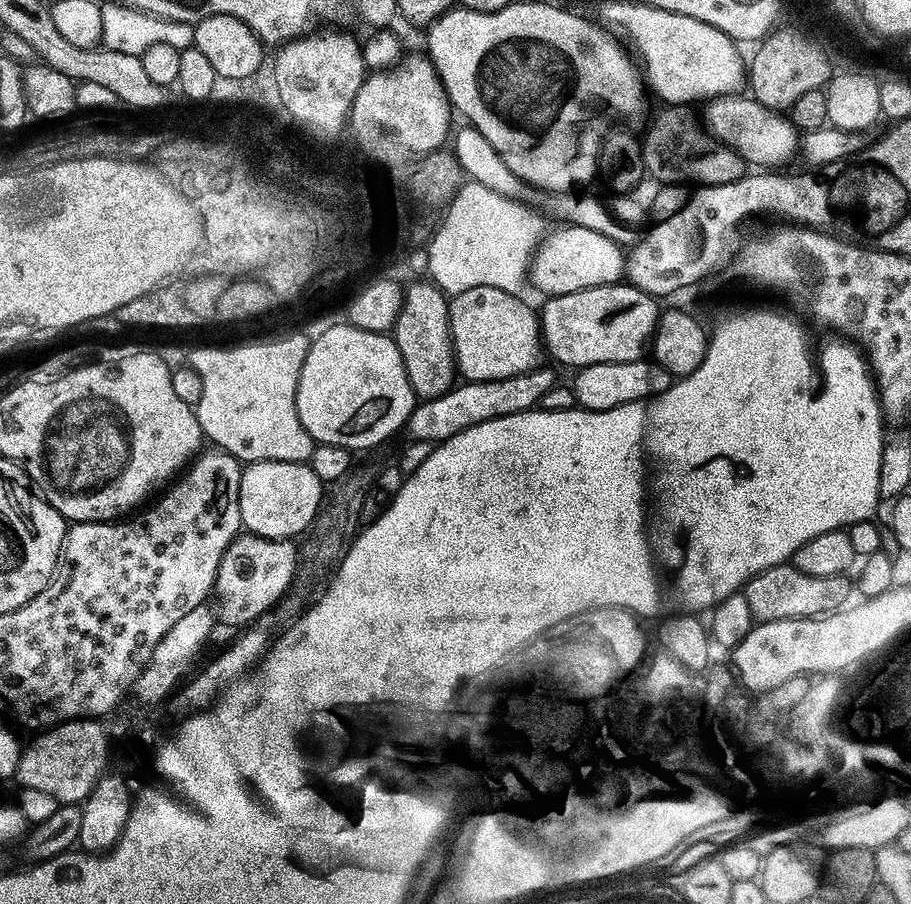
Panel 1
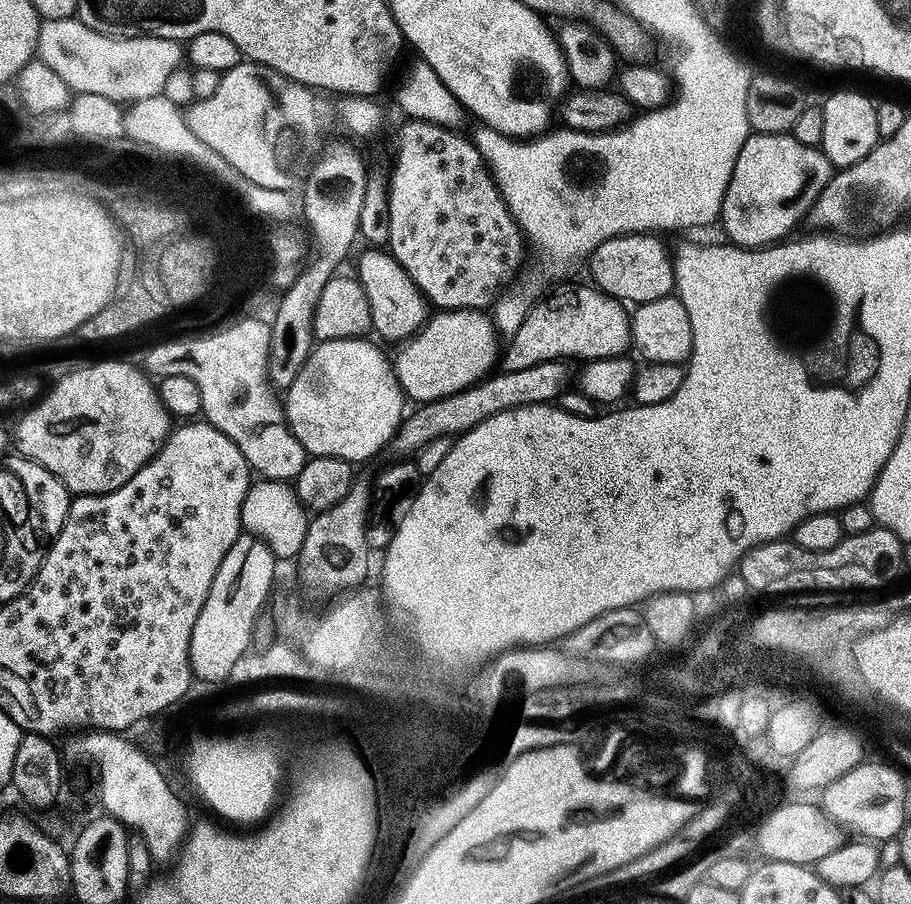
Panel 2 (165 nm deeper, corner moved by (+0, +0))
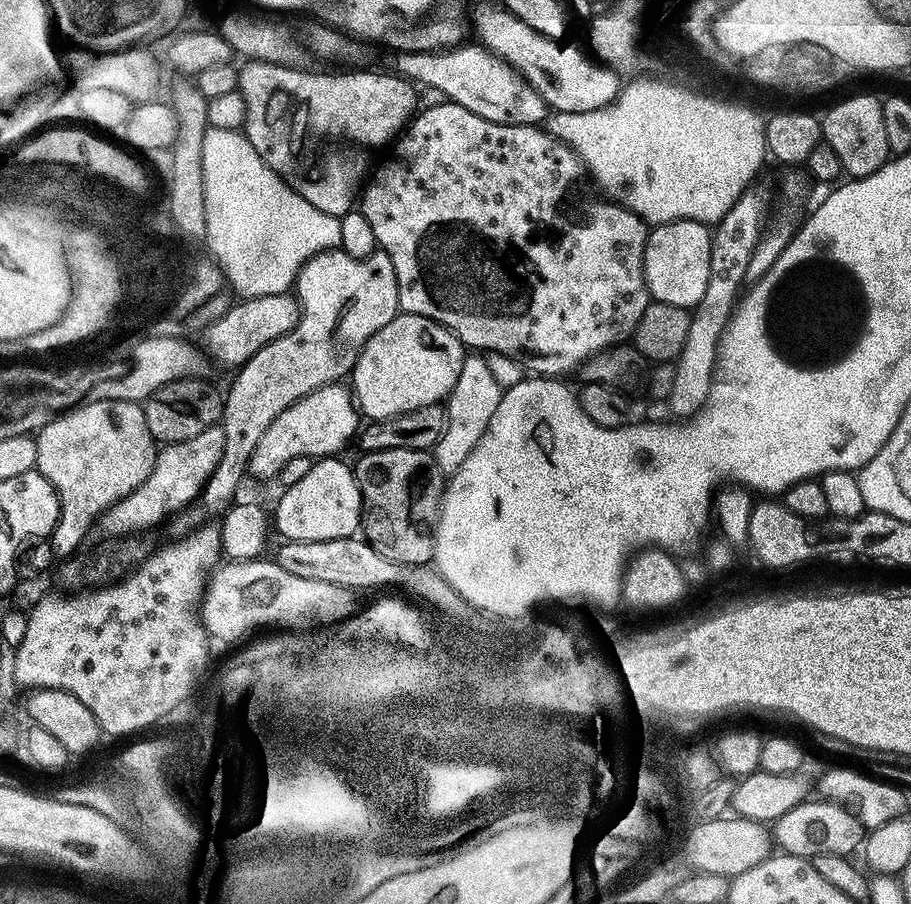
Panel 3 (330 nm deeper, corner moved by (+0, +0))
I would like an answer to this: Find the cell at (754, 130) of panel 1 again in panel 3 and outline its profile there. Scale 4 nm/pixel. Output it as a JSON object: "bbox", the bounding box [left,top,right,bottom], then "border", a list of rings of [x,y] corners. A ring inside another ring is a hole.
{"bbox":[472,2,622,113],"border":[[[488,2],[475,3],[472,9],[472,25],[477,41],[489,52],[511,65],[528,84],[534,87],[534,90],[538,91],[539,96],[554,112],[584,113],[604,108],[611,104],[620,93],[622,80],[613,69],[596,61],[586,52],[585,55],[578,47],[566,44],[568,42],[560,43],[557,39],[542,35],[497,3],[495,5]]]}

